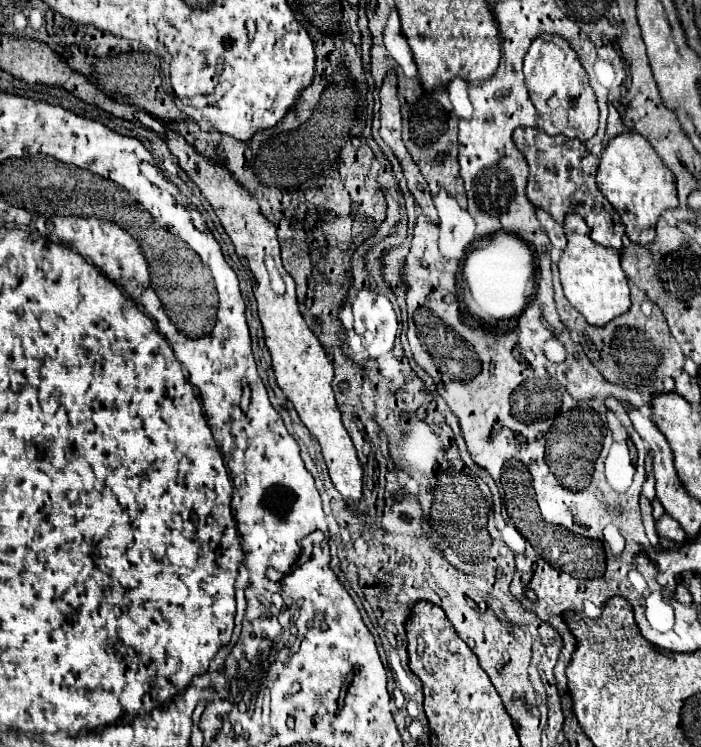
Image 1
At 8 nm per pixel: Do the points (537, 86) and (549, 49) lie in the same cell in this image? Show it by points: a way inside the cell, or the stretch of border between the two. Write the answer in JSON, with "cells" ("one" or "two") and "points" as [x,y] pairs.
{"cells":"one","points":[[544,83]]}

